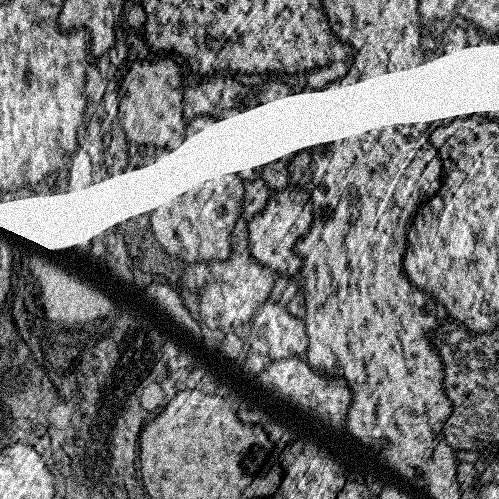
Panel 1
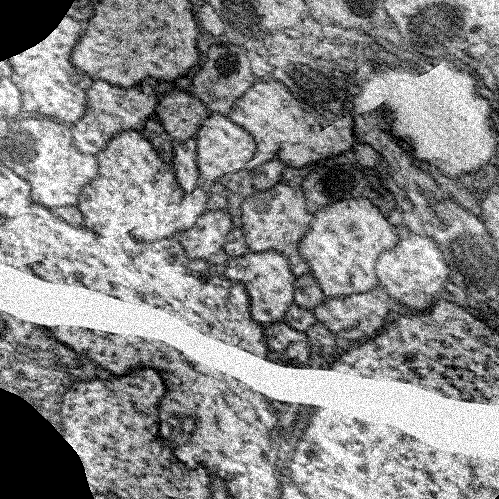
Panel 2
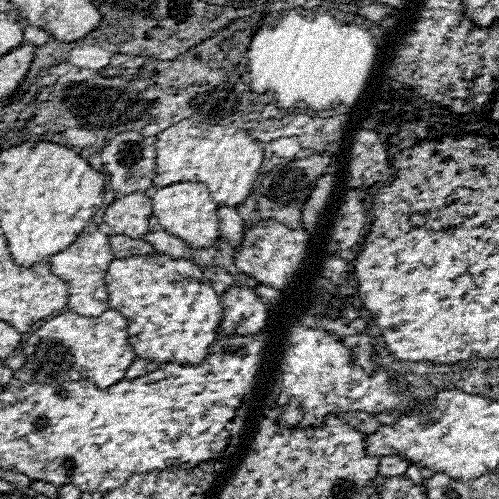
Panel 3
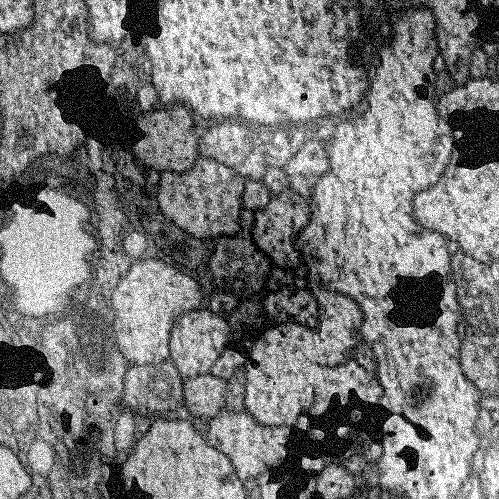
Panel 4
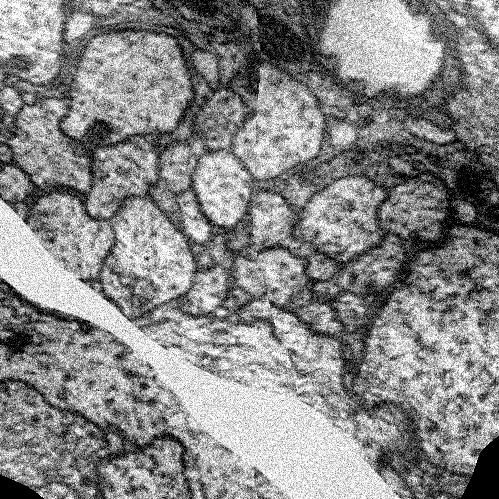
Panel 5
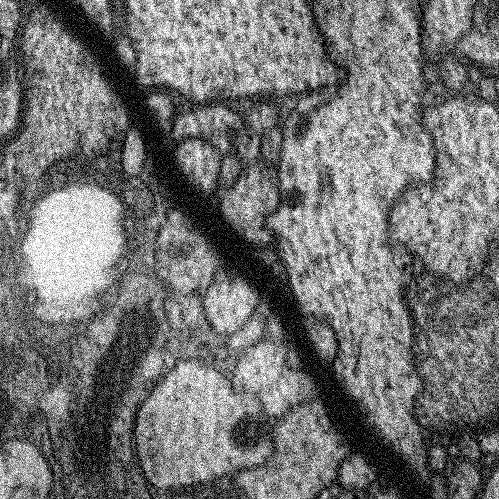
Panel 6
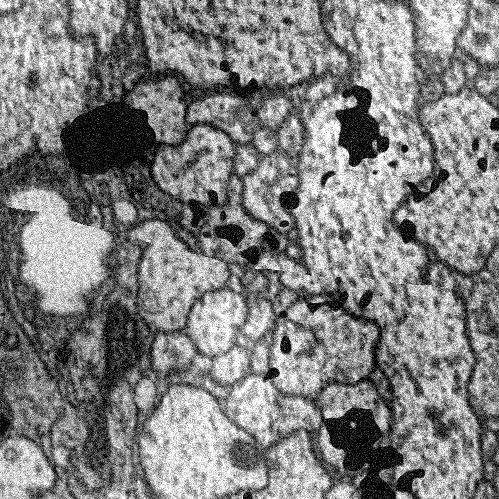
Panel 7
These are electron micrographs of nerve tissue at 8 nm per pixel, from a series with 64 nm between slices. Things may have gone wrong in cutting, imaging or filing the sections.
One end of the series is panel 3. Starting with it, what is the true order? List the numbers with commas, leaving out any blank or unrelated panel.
3, 2, 4, 5, 7, 1, 6

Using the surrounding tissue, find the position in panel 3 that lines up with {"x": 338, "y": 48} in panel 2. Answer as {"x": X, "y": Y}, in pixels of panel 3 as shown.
{"x": 203, "y": 62}

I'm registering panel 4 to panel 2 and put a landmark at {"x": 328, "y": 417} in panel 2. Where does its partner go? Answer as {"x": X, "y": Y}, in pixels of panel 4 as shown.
{"x": 298, "y": 113}

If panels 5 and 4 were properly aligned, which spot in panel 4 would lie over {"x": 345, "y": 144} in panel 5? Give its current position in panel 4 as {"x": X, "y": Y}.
{"x": 140, "y": 232}

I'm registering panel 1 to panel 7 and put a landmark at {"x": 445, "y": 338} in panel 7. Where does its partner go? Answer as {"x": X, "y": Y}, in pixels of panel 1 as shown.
{"x": 423, "y": 388}

